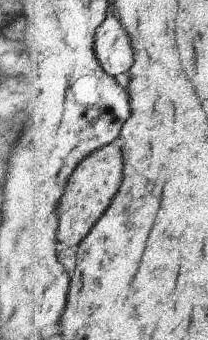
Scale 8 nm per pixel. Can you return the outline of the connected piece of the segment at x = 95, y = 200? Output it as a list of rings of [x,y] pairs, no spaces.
[[[110,144],[94,152],[78,166],[60,206],[59,241],[62,247],[80,246],[105,217],[124,184],[124,164],[122,148]]]

